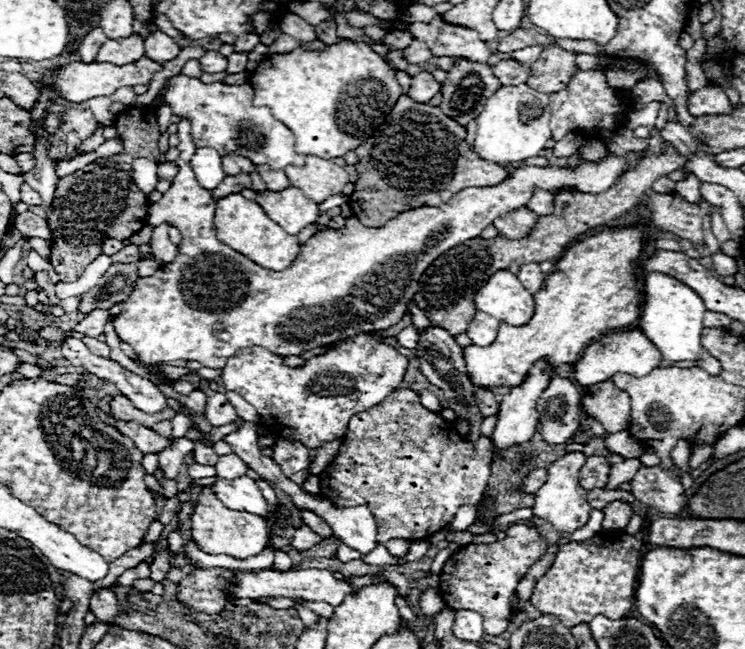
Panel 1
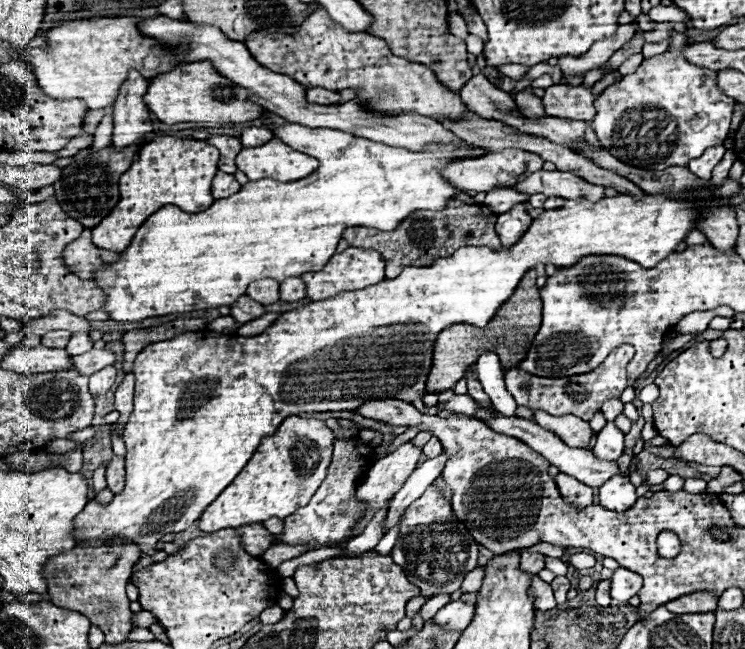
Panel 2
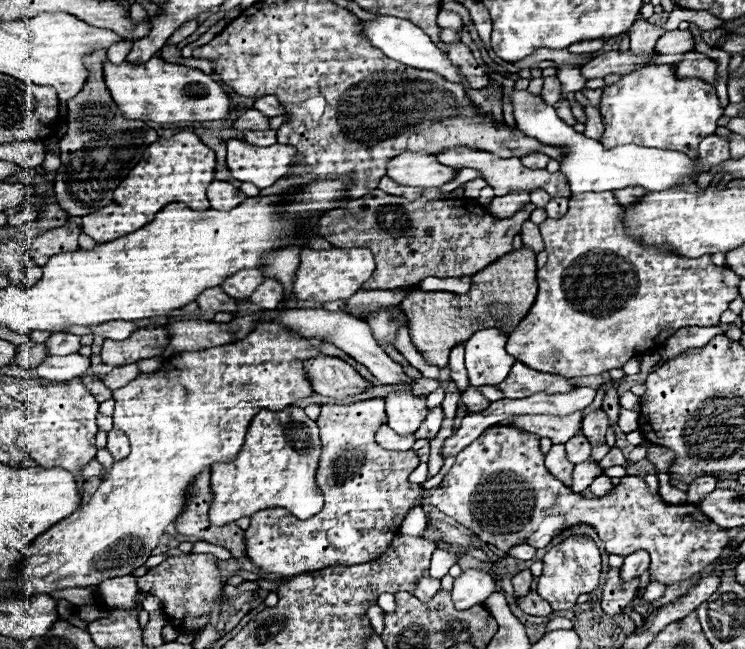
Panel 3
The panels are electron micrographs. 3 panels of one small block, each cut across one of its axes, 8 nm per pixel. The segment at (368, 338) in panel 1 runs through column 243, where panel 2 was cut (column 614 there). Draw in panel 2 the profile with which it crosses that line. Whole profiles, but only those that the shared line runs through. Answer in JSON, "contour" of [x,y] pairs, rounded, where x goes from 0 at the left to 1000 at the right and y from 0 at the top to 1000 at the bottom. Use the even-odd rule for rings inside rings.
{"contour":[[[830,533],[800,570],[787,573],[781,579],[762,579],[754,586],[728,586],[725,579],[711,579],[709,573],[701,573],[698,567],[685,567],[679,573],[679,598],[690,610],[695,626],[709,626],[711,632],[730,632],[741,641],[770,638],[789,650],[797,641],[797,635],[805,632],[811,616],[832,613],[843,589],[840,564],[848,555],[848,549],[851,549],[848,533]]]}

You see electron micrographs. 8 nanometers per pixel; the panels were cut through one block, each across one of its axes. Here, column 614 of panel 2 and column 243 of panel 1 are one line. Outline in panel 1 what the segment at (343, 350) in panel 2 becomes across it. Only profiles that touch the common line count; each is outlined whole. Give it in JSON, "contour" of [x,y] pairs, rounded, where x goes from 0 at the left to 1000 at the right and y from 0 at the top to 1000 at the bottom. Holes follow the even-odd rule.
{"contour":[[[306,299],[290,311],[287,345],[290,345],[290,364],[298,376],[309,379],[333,401],[349,407],[352,413],[381,416],[403,385],[397,364],[384,361],[376,351],[376,345],[368,345],[368,339],[362,339],[362,333],[344,311],[328,305],[325,299]]]}

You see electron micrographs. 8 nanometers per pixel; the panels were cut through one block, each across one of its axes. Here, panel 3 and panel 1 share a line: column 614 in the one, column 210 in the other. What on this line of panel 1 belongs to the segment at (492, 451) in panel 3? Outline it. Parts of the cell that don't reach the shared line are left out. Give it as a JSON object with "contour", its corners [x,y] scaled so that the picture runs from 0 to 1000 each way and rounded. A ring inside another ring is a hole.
{"contour":[[[282,749],[268,752],[268,761],[266,761],[263,780],[260,780],[260,792],[255,798],[255,814],[258,814],[258,832],[268,841],[271,851],[306,854],[306,857],[319,860],[319,863],[330,863],[336,857],[349,854],[362,832],[354,798],[349,798],[344,792],[303,783],[293,770],[293,764],[285,758]]]}

